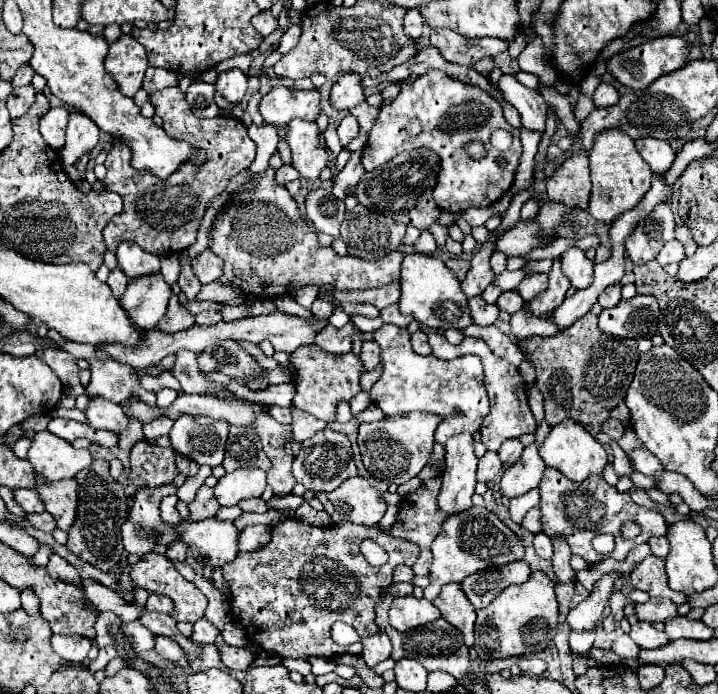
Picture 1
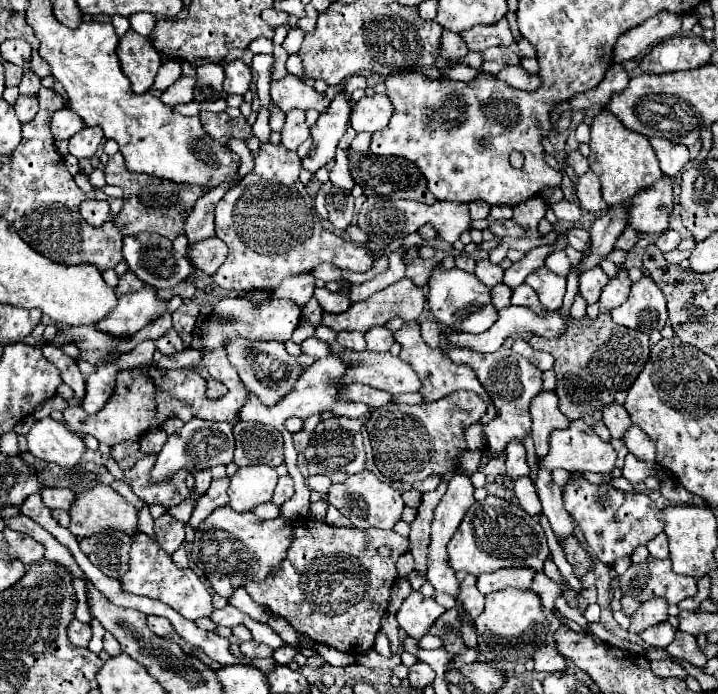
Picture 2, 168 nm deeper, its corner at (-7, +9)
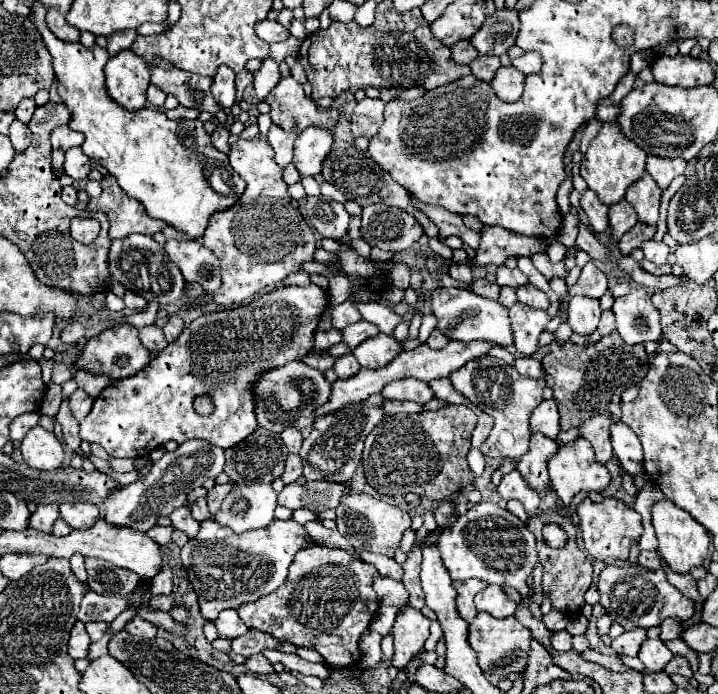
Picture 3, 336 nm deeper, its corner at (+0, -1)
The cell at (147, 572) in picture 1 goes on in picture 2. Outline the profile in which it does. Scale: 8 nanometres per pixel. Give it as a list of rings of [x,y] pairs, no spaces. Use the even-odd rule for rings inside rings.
[[[140,533],[132,543],[130,569],[122,577],[122,585],[124,585],[124,591],[128,593],[160,599],[162,603],[166,603],[168,607],[172,607],[174,611],[178,611],[182,617],[190,621],[196,621],[198,617],[208,617],[214,611],[212,595],[208,593],[200,577],[190,567],[188,569],[176,567],[172,557],[168,557],[168,553],[164,553],[164,549],[160,549],[160,545],[156,545],[156,541],[152,541],[144,533]]]

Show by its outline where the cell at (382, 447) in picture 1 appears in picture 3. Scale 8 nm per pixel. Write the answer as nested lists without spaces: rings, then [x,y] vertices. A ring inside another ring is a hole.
[[[447,405],[437,411],[385,417],[365,439],[361,463],[367,483],[381,495],[415,493],[433,501],[449,499],[475,481],[475,475],[467,465],[475,425],[477,415],[465,405]]]

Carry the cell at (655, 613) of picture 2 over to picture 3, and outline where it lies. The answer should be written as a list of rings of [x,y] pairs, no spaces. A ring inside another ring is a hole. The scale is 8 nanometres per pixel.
[[[635,627],[631,631],[625,631],[623,635],[619,635],[617,639],[613,639],[611,647],[615,649],[617,655],[629,655],[635,657],[639,653],[641,643],[647,639],[647,631],[641,627]]]

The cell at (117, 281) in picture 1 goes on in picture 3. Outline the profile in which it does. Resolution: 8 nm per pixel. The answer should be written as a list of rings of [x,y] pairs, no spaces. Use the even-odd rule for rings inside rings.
[[[127,291],[125,297],[123,297],[123,301],[125,301],[127,309],[131,309],[131,311],[141,311],[141,309],[147,307],[147,301],[141,295],[135,295],[133,291]]]

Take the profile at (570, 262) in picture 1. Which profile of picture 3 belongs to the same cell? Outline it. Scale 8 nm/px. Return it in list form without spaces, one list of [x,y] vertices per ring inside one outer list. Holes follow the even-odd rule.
[[[571,297],[569,299],[569,325],[579,335],[591,335],[601,319],[601,307],[597,299],[591,297]]]

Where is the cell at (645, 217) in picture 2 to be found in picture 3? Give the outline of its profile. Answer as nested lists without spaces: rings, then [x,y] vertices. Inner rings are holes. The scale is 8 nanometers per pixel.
[[[643,173],[641,179],[637,179],[629,189],[625,199],[629,203],[633,203],[639,221],[655,225],[657,217],[659,217],[659,201],[661,201],[661,189],[657,187],[657,183],[653,183],[653,177],[649,173]]]

